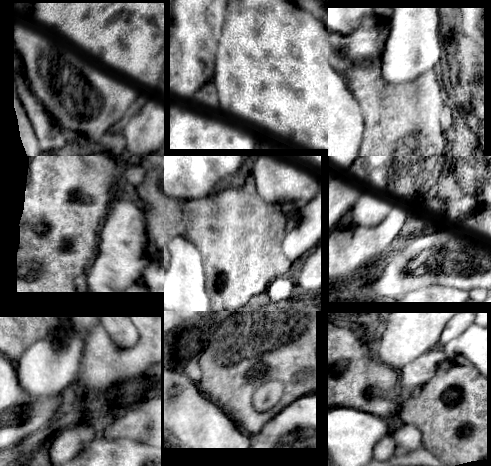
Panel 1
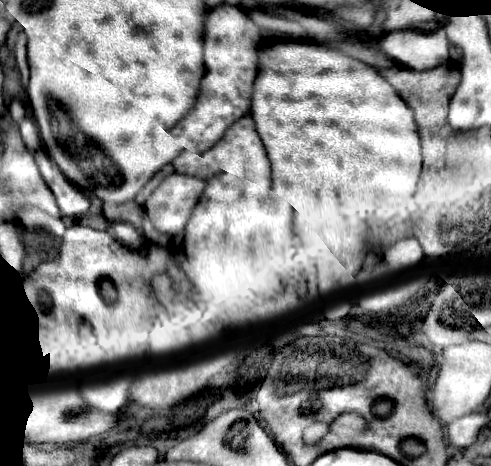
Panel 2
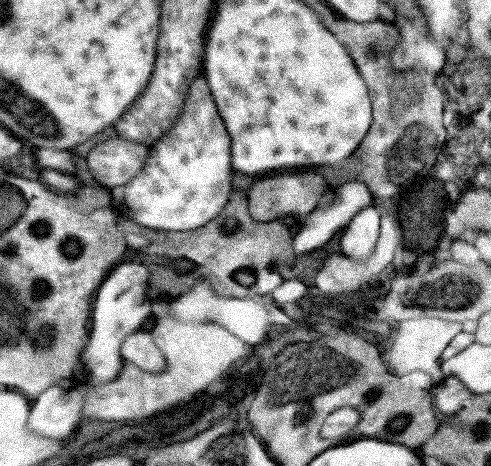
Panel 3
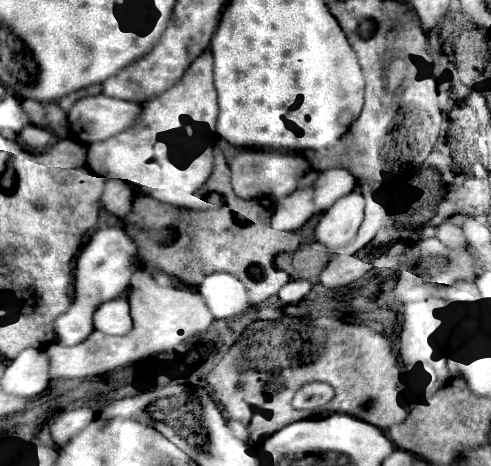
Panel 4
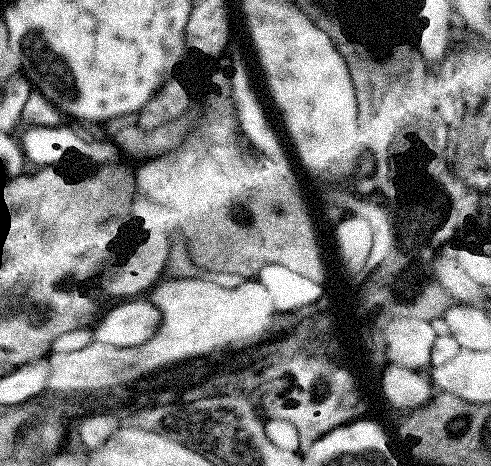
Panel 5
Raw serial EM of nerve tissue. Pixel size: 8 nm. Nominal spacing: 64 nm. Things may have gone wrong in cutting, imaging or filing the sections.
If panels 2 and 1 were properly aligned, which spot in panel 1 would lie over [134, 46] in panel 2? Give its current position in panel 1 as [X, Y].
[114, 30]

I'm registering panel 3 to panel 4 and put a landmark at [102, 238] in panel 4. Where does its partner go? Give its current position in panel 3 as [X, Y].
[124, 270]

